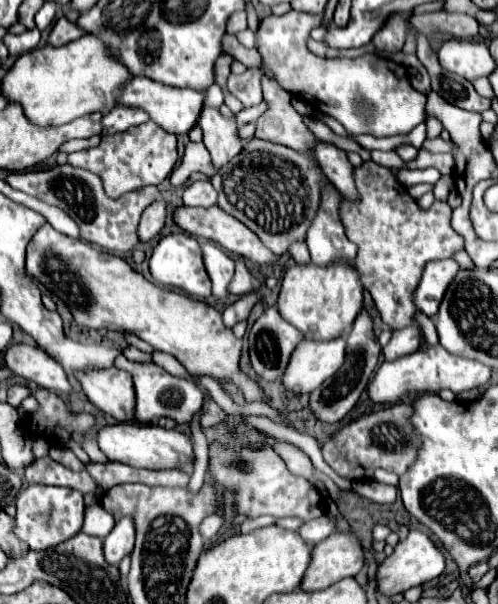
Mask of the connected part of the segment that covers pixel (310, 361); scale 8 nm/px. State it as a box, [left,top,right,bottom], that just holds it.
[284,337,346,393]

